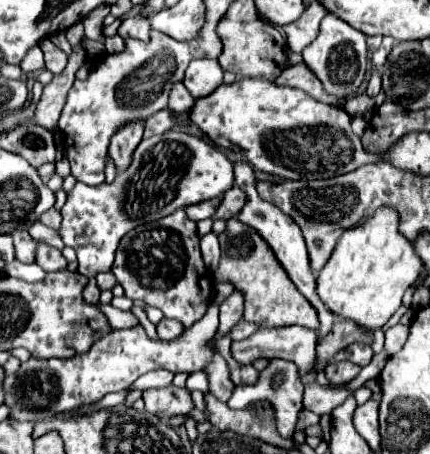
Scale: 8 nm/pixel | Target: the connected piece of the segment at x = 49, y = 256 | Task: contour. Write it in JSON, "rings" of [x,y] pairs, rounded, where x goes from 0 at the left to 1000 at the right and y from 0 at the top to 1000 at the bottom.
{"rings":[[[86,535],[81,575],[86,575],[105,597],[137,597],[137,593],[151,593],[151,588],[156,588],[156,575],[151,575],[151,566],[142,562],[142,553],[128,548],[128,544],[119,544],[119,540],[105,540],[105,535]]]}

